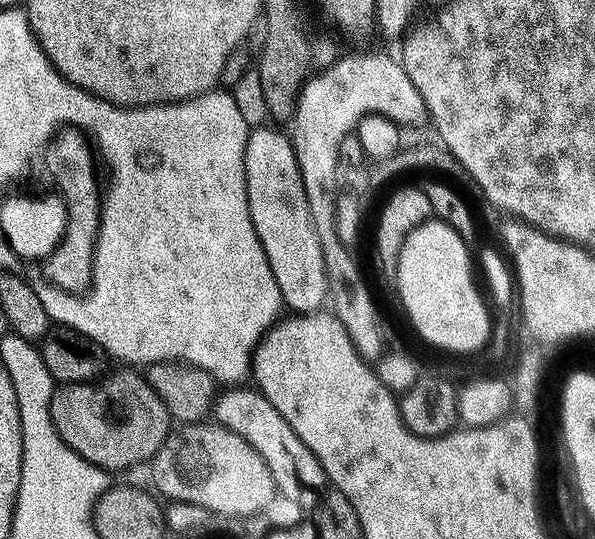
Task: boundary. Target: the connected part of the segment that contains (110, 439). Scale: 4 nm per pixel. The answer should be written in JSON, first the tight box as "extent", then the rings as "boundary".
{"extent":[49,368,171,472],"boundary":[[[133,368],[117,369],[121,370],[106,373],[100,380],[54,387],[49,405],[52,423],[67,448],[106,472],[148,463],[171,431],[167,408],[148,377]]]}

